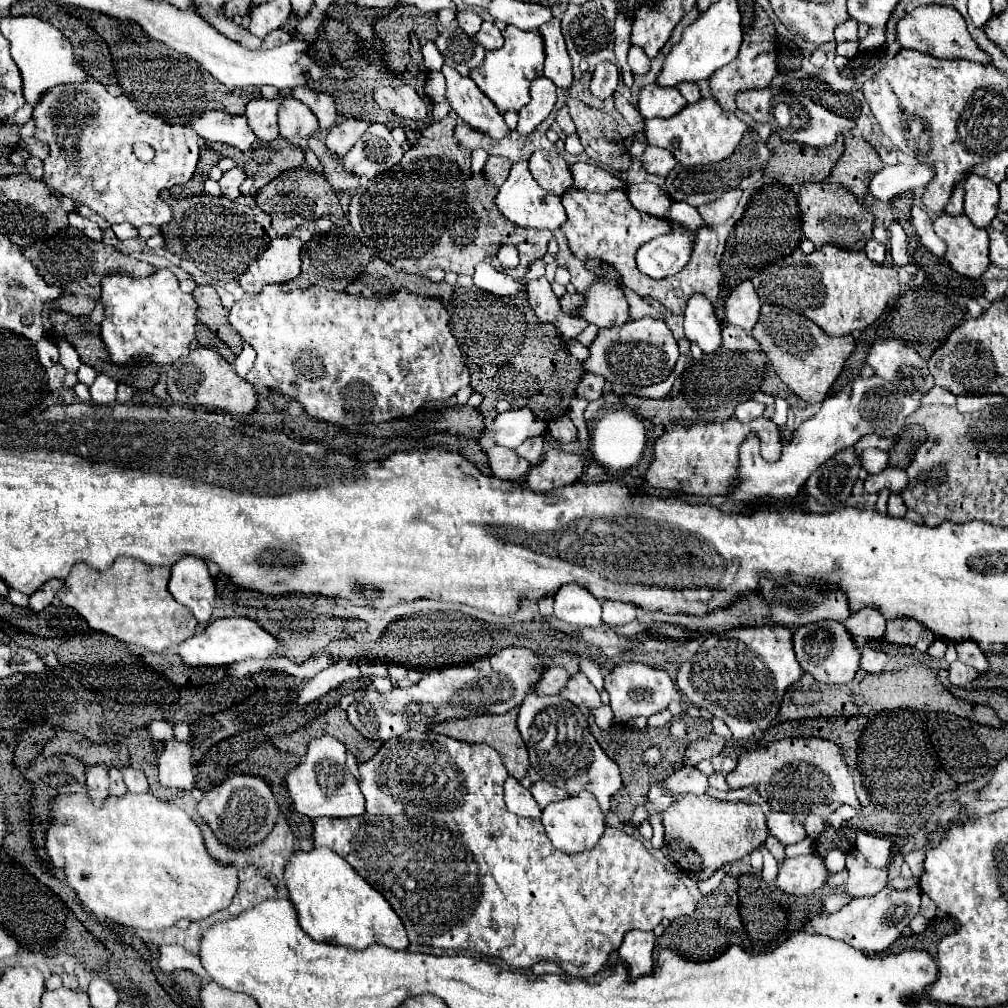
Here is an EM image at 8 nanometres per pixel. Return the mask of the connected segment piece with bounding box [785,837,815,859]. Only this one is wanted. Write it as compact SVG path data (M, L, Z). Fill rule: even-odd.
M807 837L807 839L803 839L803 841L799 841L799 843L787 847L787 849L785 849L785 859L787 859L787 857L801 855L801 853L811 853L813 849L815 849L815 845L813 845L813 841Z

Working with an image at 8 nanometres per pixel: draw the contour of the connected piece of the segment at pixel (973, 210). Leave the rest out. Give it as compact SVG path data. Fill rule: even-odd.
M969 175L965 183L965 215L979 229L987 229L997 215L999 189L997 185L979 175Z

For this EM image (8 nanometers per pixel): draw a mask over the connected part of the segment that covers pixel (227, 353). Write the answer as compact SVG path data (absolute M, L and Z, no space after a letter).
M197 327L195 345L197 345L197 347L211 347L211 349L219 351L227 361L229 361L229 359L235 359L235 353L231 353L231 349L229 349L225 343L221 343L207 327Z

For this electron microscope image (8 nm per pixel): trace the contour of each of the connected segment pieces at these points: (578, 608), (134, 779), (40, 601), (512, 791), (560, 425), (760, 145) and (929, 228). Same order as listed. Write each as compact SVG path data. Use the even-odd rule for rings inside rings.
M567 583L555 593L555 615L573 627L599 627L601 601L595 599L585 587Z
M123 767L121 769L125 785L131 793L147 793L149 791L149 783L145 779L145 775L133 767Z
M51 579L51 581L47 581L41 589L37 589L31 597L29 597L29 609L31 611L41 611L41 609L45 609L51 601L53 601L53 597L55 597L55 593L57 593L57 589L63 585L63 581L59 581L59 579Z
M507 777L505 781L505 803L507 809L519 817L531 817L531 819L541 817L541 809L531 797L529 789L525 789L515 777Z
M561 415L561 417L557 417L557 419L553 419L551 423L549 423L549 433L553 435L553 437L557 437L559 441L561 441L561 445L569 445L569 443L575 443L577 441L577 435L573 433L569 433L571 427L573 425L573 421L569 419L569 415Z
M747 131L743 141L739 143L739 147L735 149L735 153L719 163L711 163L711 165L697 165L697 167L685 167L685 165L675 165L673 171L667 175L665 179L665 187L667 193L671 195L673 201L687 201L689 205L703 205L703 203L711 203L717 197L721 197L725 191L729 189L737 189L741 179L749 177L753 171L759 171L769 159L769 149L765 147L765 143L759 139L757 133Z
M915 207L911 213L913 213L911 221L913 221L913 227L917 229L917 235L919 235L921 243L923 243L923 245L933 253L933 255L941 257L941 255L945 253L945 249L947 249L947 247L945 247L945 243L935 235L931 217L929 217L921 207Z

